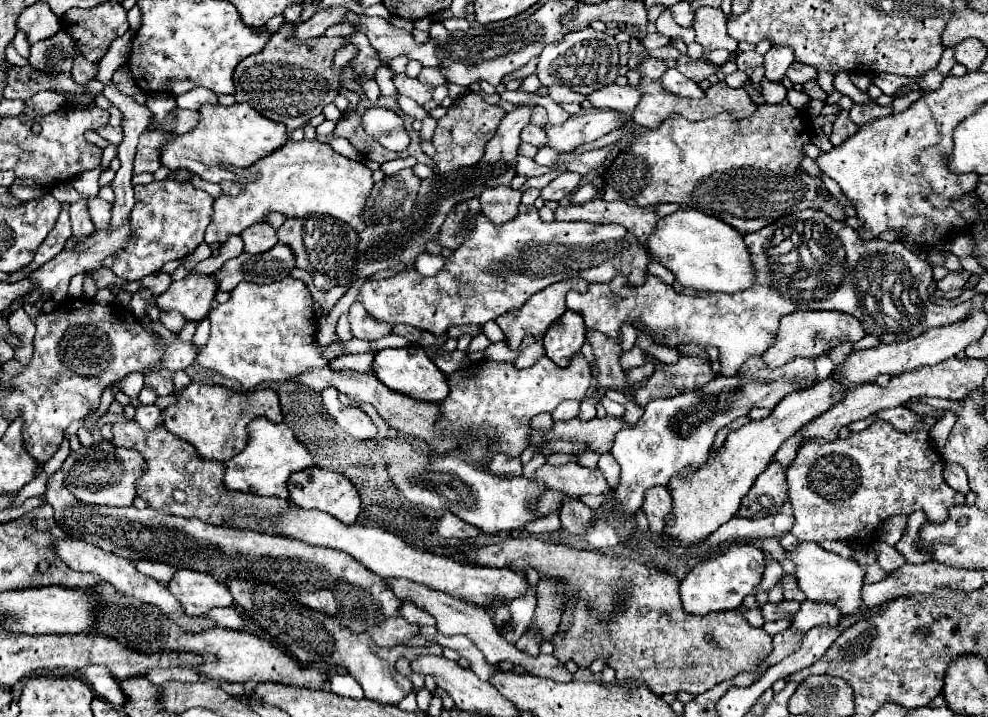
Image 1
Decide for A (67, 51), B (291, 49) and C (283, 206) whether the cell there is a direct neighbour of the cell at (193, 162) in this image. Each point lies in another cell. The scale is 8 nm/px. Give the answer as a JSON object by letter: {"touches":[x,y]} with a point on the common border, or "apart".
{"A":"apart","B":{"touches":[265,116]},"C":{"touches":[260,158]}}

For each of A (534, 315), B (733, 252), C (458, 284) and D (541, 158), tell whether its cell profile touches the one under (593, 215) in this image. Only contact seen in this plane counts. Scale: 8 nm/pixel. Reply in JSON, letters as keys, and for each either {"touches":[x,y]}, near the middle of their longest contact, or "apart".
{"A":"apart","B":{"touches":[652,233]},"C":{"touches":[606,223]},"D":"apart"}

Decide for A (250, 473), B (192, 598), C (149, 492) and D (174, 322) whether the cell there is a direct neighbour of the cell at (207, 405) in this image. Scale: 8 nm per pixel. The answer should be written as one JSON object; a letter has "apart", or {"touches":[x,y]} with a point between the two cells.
{"A":{"touches":[248,433]},"B":"apart","C":{"touches":[190,444]},"D":"apart"}

